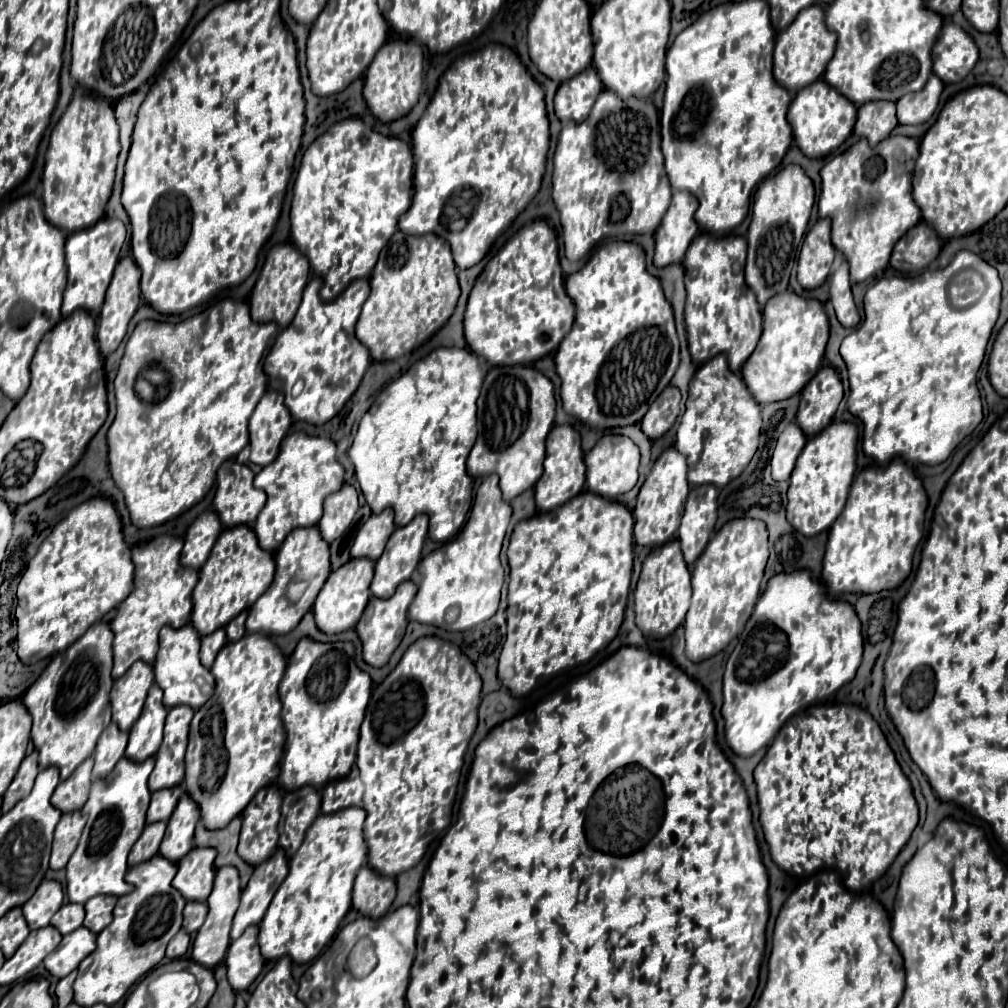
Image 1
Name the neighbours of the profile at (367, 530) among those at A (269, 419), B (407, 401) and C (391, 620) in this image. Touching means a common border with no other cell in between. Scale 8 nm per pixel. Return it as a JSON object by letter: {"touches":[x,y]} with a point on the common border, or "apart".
{"A":"apart","B":{"touches":[393,513]},"C":"apart"}

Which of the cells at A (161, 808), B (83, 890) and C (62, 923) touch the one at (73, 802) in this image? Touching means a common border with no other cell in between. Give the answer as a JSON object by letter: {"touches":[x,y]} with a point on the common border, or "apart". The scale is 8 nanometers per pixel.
{"A":"apart","B":{"touches":[88,796]},"C":"apart"}

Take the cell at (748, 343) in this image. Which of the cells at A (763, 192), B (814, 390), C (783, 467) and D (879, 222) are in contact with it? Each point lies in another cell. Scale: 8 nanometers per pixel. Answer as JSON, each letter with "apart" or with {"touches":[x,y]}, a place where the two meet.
{"A":{"touches":[743,274]},"B":"apart","C":"apart","D":"apart"}

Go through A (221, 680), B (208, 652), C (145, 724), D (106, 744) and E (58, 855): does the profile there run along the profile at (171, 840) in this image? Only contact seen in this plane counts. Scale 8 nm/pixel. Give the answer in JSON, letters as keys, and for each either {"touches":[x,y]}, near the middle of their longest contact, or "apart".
{"A":{"touches":[196,803]},"B":"apart","C":"apart","D":"apart","E":"apart"}

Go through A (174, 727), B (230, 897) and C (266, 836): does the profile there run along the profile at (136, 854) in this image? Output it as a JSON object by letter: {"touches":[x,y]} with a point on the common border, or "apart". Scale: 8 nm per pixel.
{"A":"apart","B":"apart","C":"apart"}

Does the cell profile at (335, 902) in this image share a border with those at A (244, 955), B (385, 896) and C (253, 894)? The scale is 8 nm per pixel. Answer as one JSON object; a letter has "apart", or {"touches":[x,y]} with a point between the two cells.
{"A":{"touches":[258,943]},"B":{"touches":[353,885]},"C":{"touches":[276,891]}}

